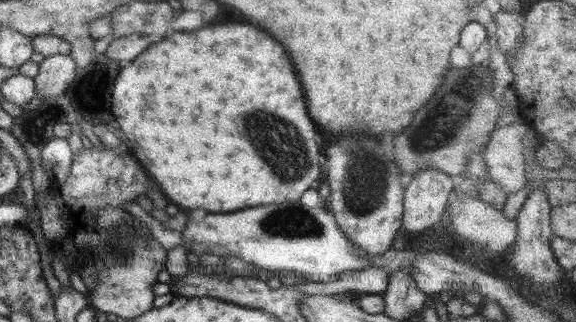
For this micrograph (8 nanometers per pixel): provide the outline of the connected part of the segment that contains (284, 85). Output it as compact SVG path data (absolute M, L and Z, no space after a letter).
M225 23L225 25L211 25L189 33L173 33L165 41L159 41L145 49L129 67L121 69L113 91L113 105L111 111L115 119L119 121L125 137L129 137L129 147L133 155L139 159L139 163L145 167L149 177L159 185L163 195L185 209L205 209L211 213L229 213L239 211L245 207L257 207L257 205L269 205L269 203L283 203L283 201L295 201L301 199L303 191L307 191L313 181L321 173L319 165L319 147L317 147L317 129L313 121L307 117L305 99L301 85L297 81L295 69L285 53L285 49L265 31L245 25L245 23Z

